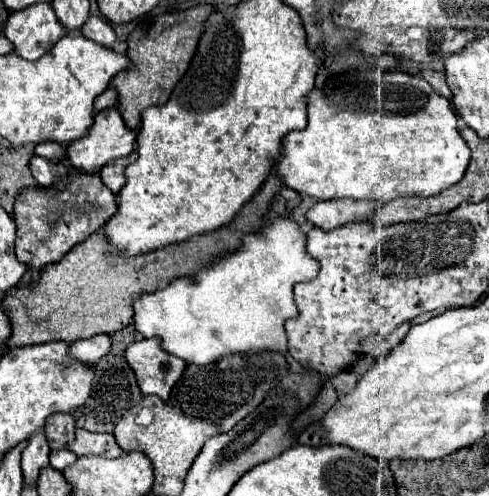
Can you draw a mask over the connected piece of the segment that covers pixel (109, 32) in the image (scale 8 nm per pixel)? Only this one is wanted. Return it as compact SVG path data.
M89 16L89 20L79 28L79 32L81 32L81 36L91 38L91 40L103 44L103 46L113 46L115 44L113 28L97 16Z

